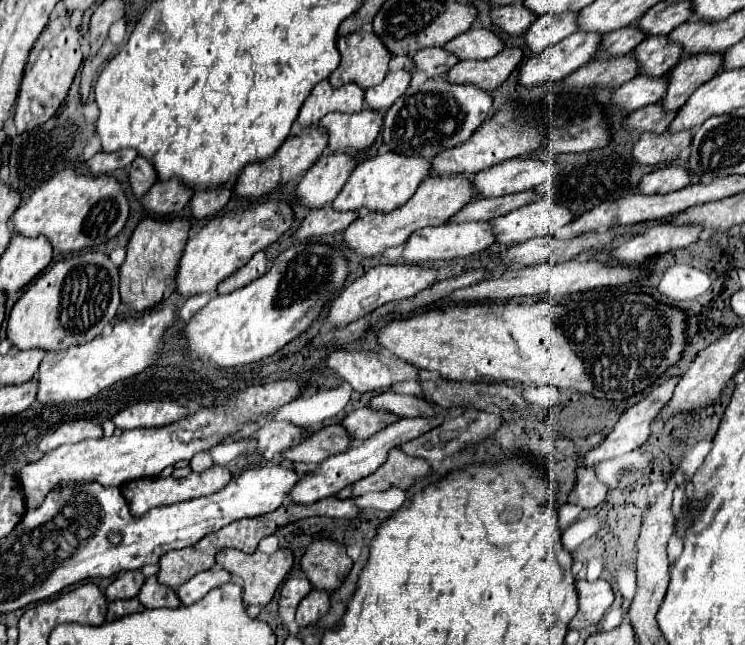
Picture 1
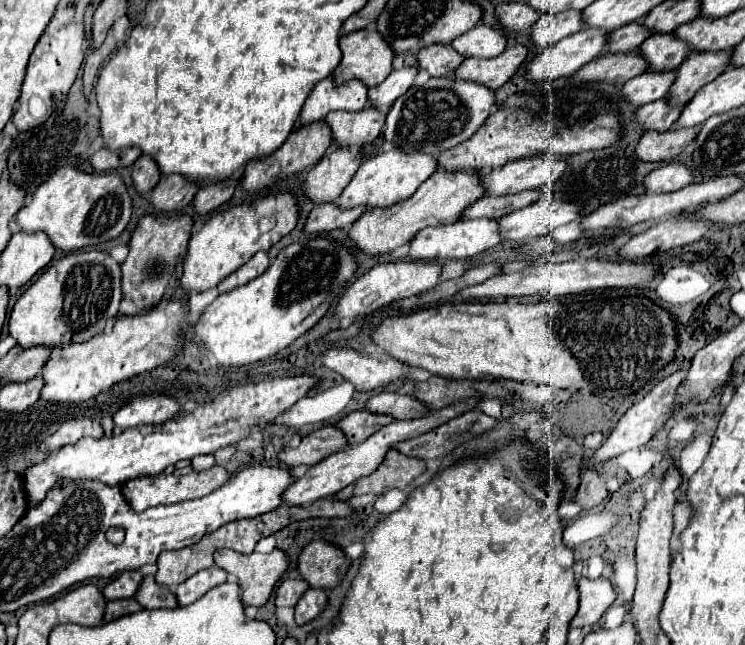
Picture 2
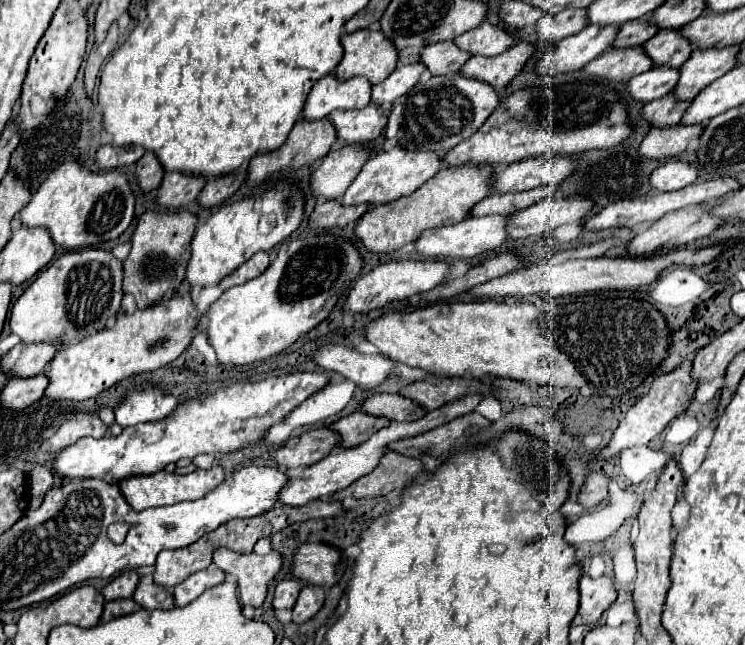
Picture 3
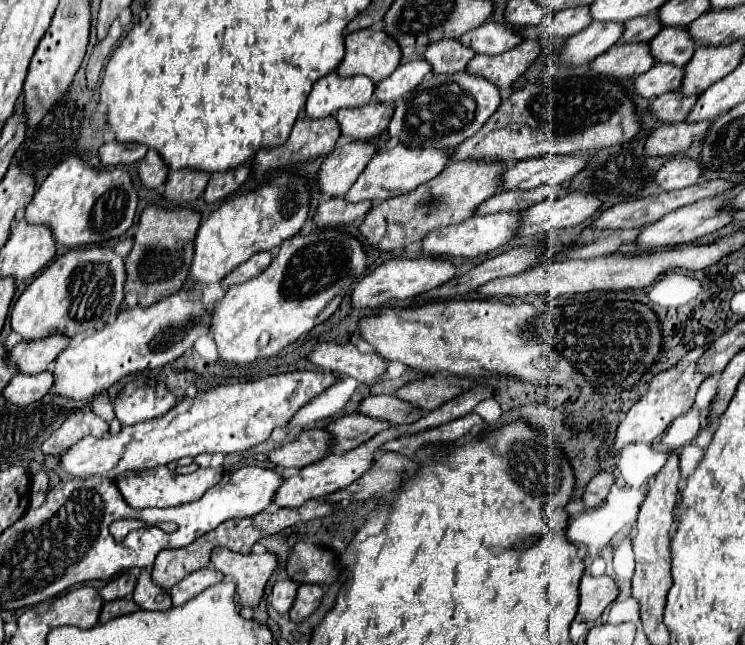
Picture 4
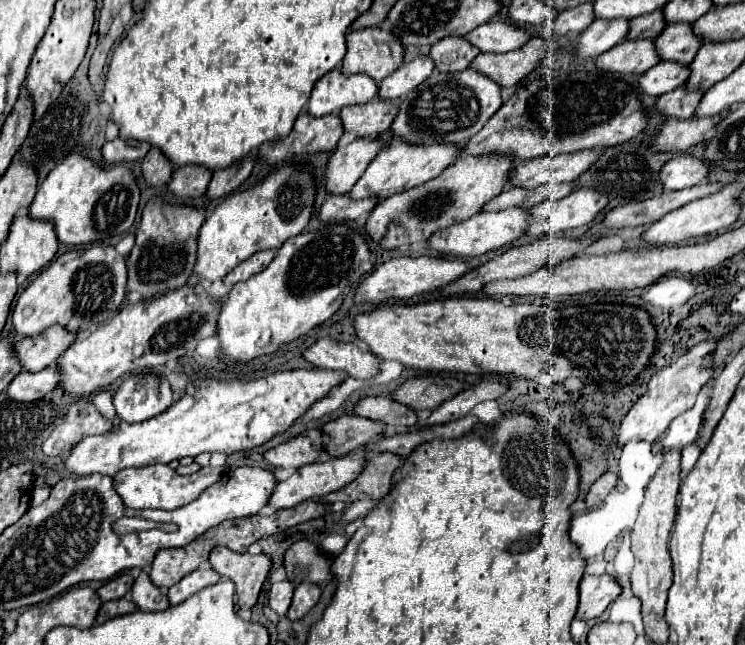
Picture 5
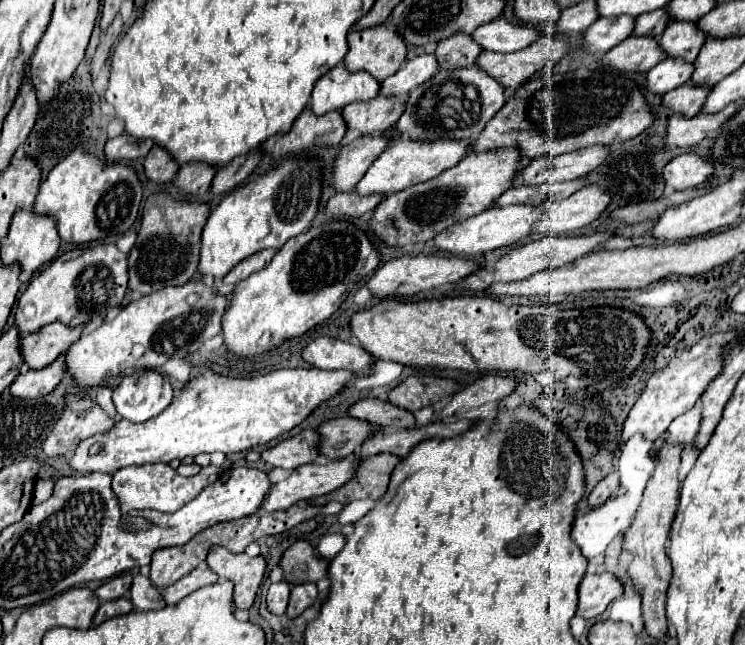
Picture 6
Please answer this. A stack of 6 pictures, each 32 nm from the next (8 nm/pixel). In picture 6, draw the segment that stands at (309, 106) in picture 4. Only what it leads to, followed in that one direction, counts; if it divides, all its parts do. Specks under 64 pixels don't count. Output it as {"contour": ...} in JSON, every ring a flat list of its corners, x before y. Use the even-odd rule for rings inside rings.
{"contour":[[344,66,328,70,312,90,310,110,316,116,342,110,352,102,366,102,378,96,380,84,366,72,346,72]]}

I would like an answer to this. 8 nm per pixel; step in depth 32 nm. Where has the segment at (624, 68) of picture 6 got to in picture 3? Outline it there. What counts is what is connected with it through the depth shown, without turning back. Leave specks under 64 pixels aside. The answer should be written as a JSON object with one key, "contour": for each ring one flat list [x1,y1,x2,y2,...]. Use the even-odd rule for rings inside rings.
{"contour":[[636,46,628,50,608,48,608,52,604,52,600,58,584,66,582,72,590,78,628,82,632,76,638,76,650,68,652,68,652,62,648,60,648,56,644,56,642,46]]}

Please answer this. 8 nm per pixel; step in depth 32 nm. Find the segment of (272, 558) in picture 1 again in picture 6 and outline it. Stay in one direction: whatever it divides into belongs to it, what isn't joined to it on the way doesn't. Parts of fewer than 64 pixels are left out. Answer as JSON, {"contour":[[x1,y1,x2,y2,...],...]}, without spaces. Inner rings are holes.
{"contour":[[212,546,206,562,220,578,234,582,234,606,248,610,266,576,266,560,262,556,234,554,224,546]]}

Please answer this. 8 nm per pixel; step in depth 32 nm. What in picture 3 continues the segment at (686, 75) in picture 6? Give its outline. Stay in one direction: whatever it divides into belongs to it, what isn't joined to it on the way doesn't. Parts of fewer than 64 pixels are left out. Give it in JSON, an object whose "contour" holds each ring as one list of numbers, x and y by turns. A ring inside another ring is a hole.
{"contour":[[652,68,640,76,634,76,626,84,626,92,636,102,652,102,652,100,658,100,658,98,666,96,668,92,672,92,672,88,676,86,676,80,678,80,678,70]]}

